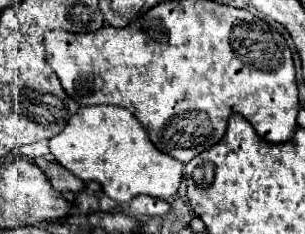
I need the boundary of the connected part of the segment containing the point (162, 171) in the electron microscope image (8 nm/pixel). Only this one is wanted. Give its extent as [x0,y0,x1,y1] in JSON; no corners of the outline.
[48,106,182,204]

